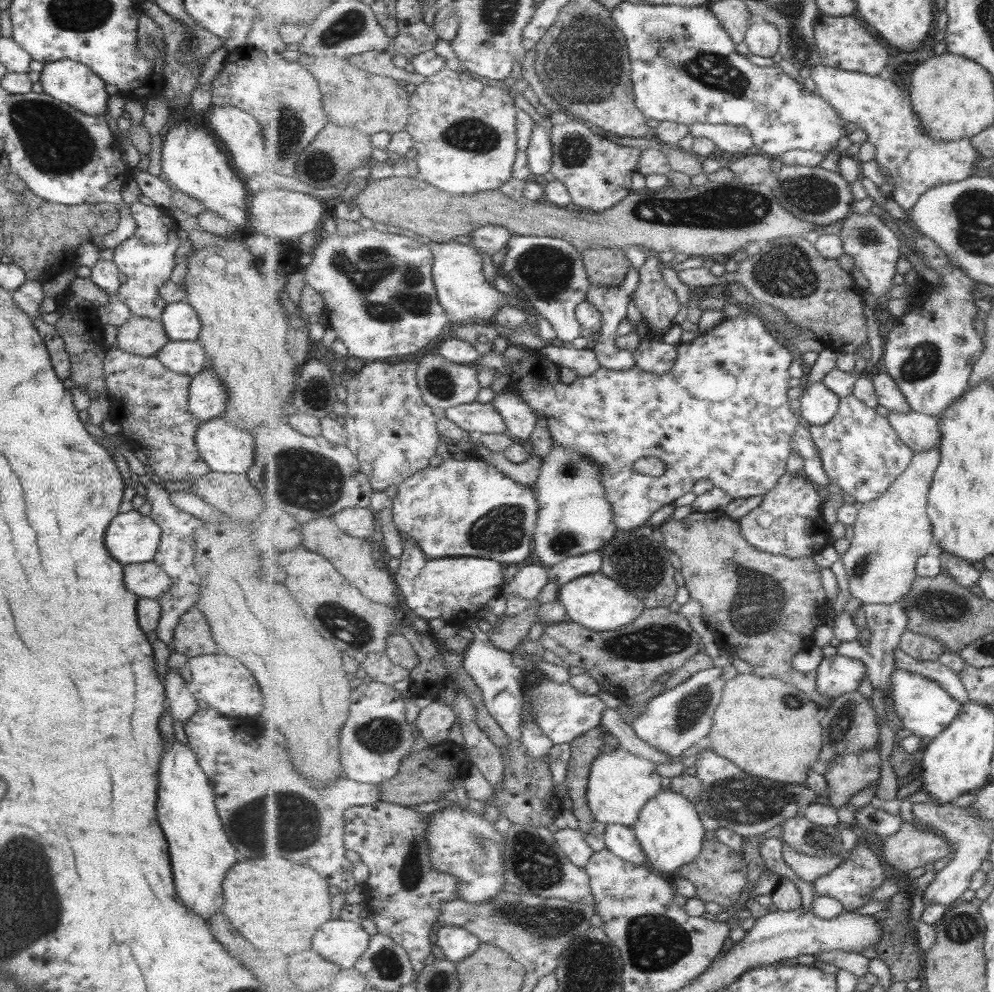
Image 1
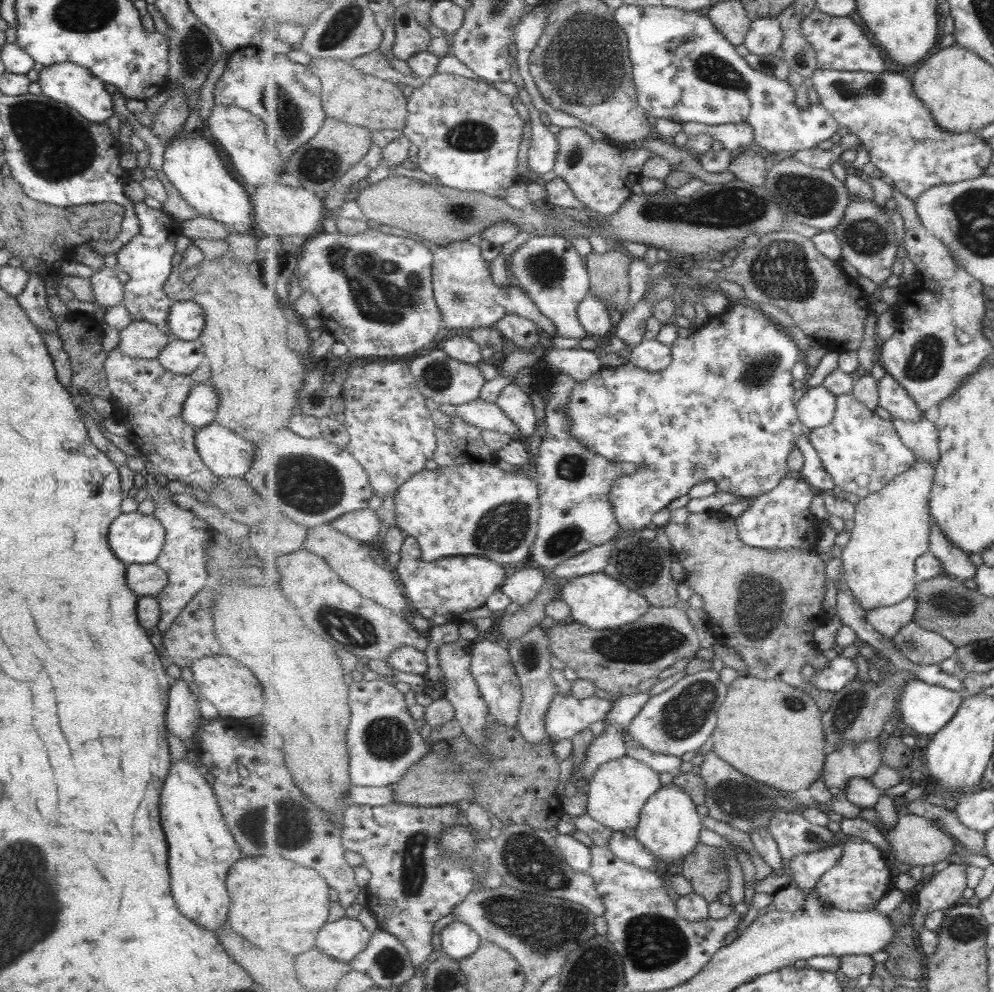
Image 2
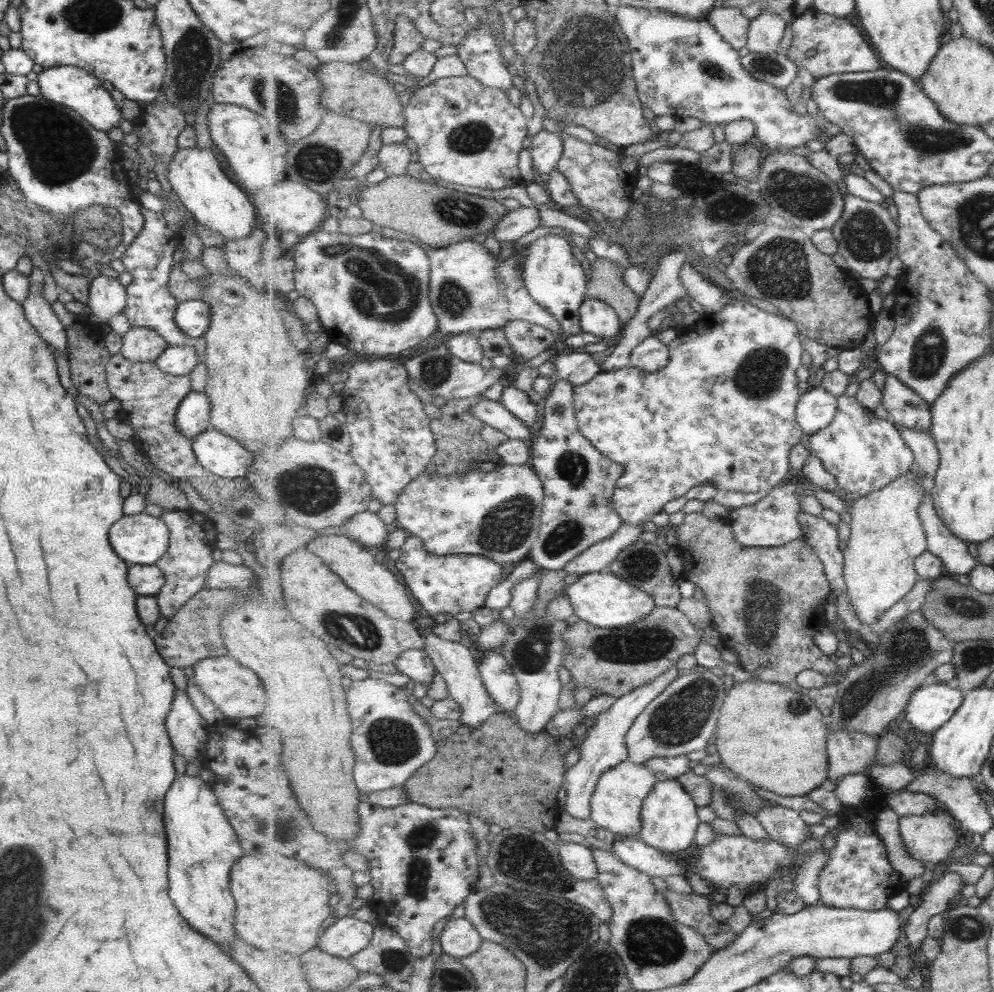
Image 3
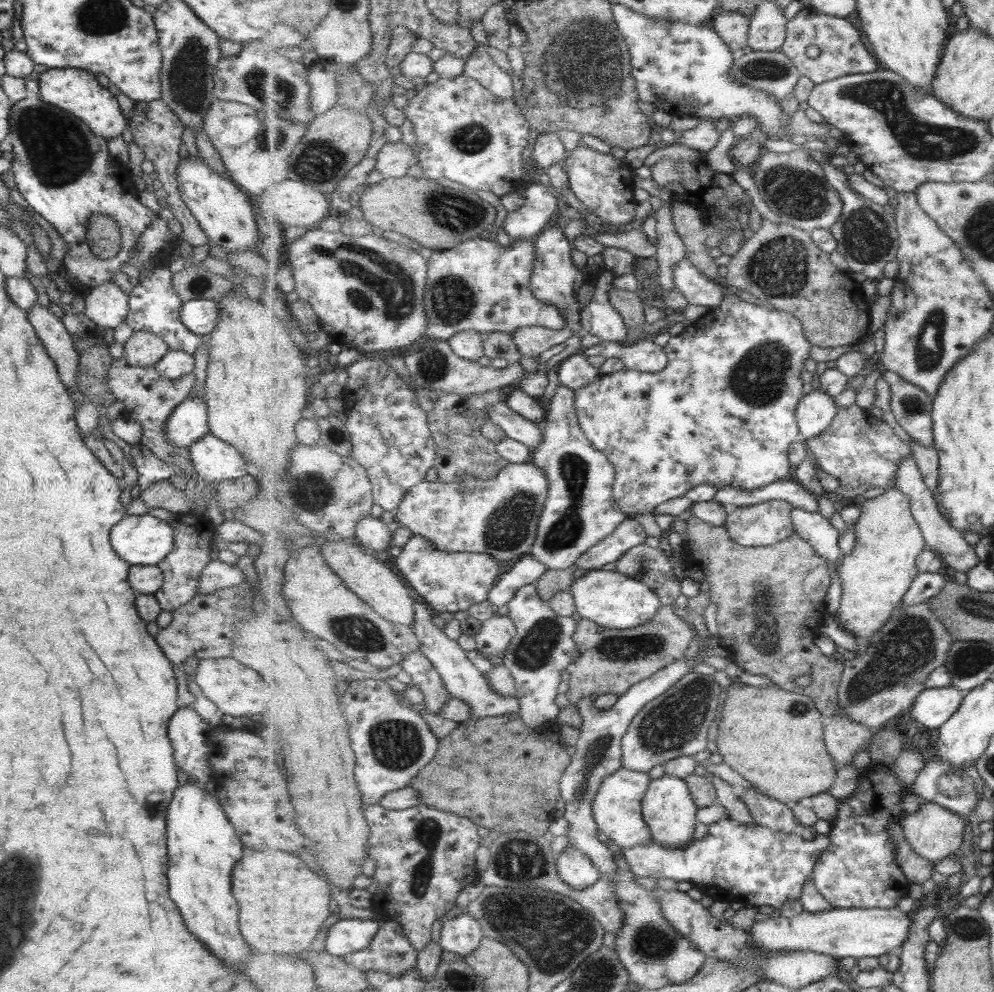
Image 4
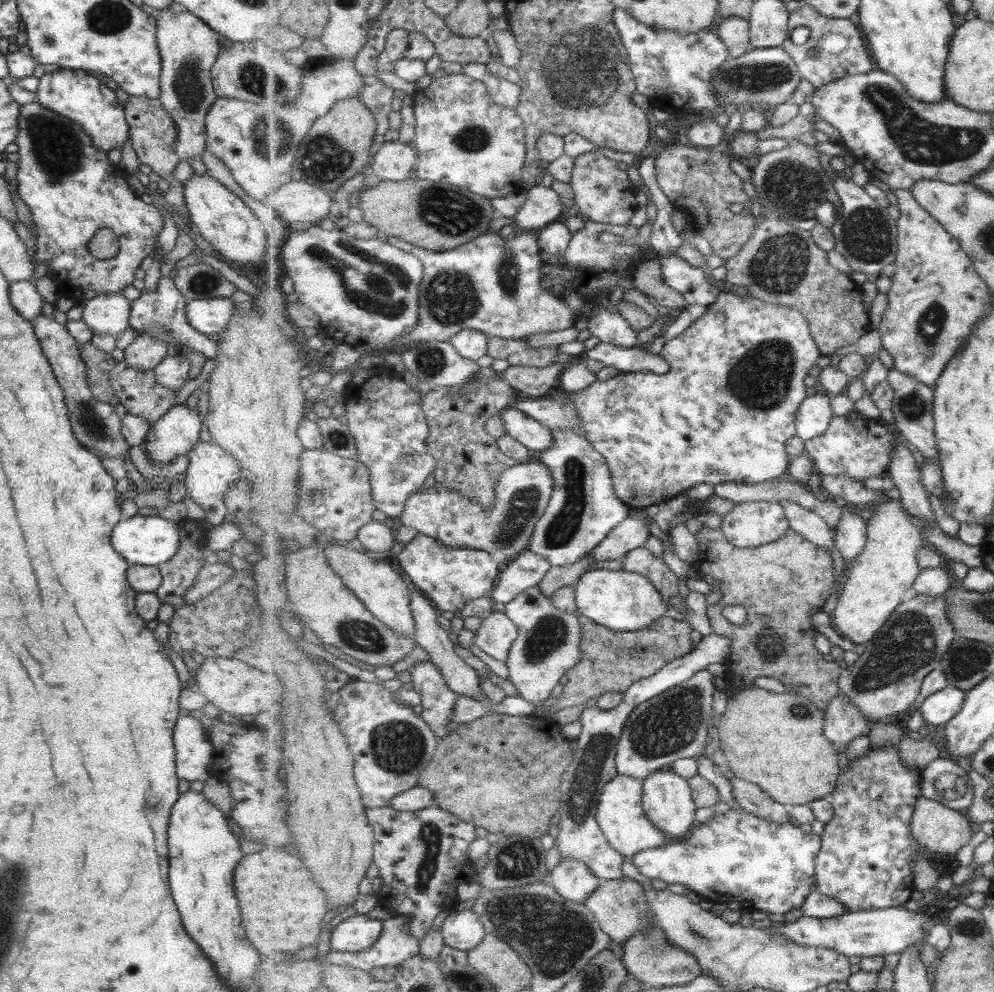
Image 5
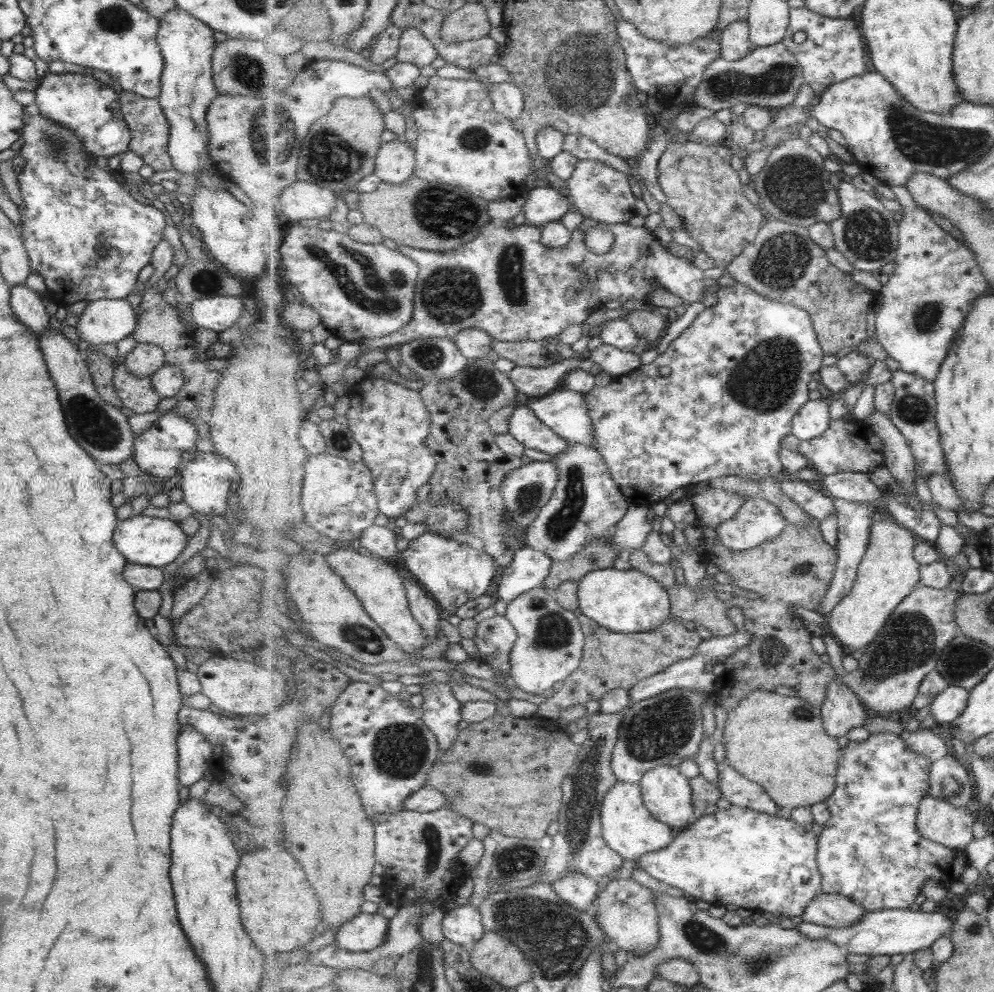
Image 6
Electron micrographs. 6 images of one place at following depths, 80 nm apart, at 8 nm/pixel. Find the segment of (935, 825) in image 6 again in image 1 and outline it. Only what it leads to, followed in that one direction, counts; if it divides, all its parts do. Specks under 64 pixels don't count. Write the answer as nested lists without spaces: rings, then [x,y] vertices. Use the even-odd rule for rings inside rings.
[[[916,817],[914,822],[902,822],[900,829],[883,842],[884,862],[903,875],[950,856],[953,850],[947,838],[932,832]]]

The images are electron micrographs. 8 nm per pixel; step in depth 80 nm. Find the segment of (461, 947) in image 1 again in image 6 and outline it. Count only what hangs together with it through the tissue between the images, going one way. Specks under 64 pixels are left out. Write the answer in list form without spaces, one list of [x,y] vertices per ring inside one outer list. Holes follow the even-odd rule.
[[[476,904],[455,905],[445,915],[443,928],[444,939],[450,939],[465,948],[475,946],[486,934],[483,914]]]

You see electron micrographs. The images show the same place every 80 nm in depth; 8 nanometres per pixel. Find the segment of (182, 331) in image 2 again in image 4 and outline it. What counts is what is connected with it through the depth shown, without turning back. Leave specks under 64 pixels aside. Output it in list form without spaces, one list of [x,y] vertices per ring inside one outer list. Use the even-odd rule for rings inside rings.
[[[183,300],[180,305],[179,318],[189,332],[200,337],[216,327],[218,304],[214,300]]]

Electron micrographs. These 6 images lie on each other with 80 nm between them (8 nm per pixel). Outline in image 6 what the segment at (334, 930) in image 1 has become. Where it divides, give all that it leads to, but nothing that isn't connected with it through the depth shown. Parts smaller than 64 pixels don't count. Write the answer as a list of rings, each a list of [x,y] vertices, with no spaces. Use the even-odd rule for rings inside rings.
[[[361,912],[341,926],[335,942],[350,952],[371,952],[387,942],[389,923],[383,914]]]

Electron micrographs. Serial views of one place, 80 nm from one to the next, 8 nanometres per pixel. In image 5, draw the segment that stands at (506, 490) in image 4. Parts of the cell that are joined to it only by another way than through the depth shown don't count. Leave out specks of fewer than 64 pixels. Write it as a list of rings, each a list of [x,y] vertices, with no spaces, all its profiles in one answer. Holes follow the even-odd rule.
[[[532,459],[505,470],[497,486],[497,500],[489,512],[485,512],[469,495],[434,485],[431,488],[423,487],[411,495],[405,503],[405,512],[396,521],[447,546],[484,550],[492,554],[497,562],[510,562],[529,549],[535,526],[544,516],[554,488],[553,472],[547,465]]]

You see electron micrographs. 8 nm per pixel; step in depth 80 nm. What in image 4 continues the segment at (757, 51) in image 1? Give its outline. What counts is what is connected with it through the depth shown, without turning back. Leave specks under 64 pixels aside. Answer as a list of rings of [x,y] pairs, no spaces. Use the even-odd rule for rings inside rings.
[[[762,3],[751,20],[749,47],[752,51],[772,52],[784,46],[788,37],[788,19],[777,3]]]

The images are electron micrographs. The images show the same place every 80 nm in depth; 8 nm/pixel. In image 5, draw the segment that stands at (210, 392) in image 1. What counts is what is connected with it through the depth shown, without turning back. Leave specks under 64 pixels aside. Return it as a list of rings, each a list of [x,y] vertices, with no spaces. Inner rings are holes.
[[[192,403],[173,405],[149,430],[141,444],[147,458],[153,464],[167,464],[197,445],[201,418]]]

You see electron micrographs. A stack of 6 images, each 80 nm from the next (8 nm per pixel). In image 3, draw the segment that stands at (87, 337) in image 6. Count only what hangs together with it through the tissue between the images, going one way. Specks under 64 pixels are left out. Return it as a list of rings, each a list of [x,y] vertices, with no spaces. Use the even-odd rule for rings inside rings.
[[[97,275],[92,278],[88,288],[86,305],[90,314],[95,316],[99,323],[108,324],[108,320],[125,306],[126,292],[118,279]]]

